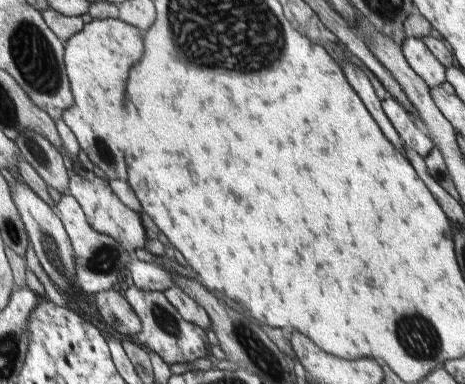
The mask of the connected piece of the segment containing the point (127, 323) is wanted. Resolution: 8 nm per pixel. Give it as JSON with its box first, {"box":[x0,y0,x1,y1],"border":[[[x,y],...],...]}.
{"box":[95,289,142,336],"border":[[[114,289],[95,294],[95,306],[107,326],[127,336],[142,331],[141,319],[136,315],[127,299]]]}

